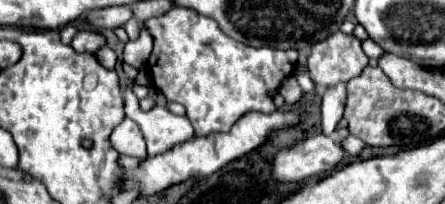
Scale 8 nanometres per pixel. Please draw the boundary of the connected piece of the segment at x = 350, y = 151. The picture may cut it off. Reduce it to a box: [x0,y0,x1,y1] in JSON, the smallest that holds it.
[341,135,367,157]

